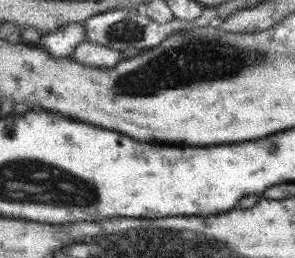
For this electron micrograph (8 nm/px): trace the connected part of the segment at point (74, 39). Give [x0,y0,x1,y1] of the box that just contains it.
[38,22,86,58]

